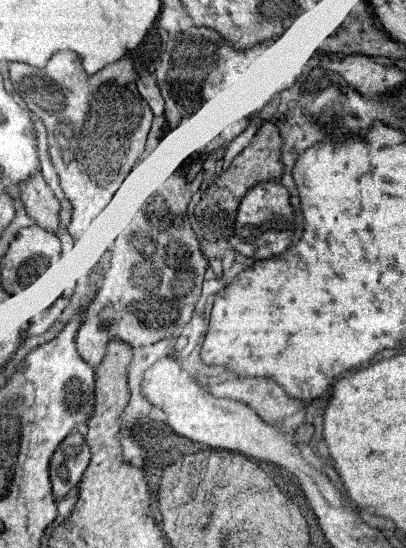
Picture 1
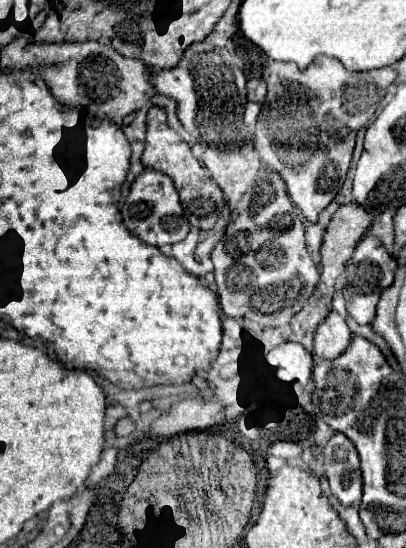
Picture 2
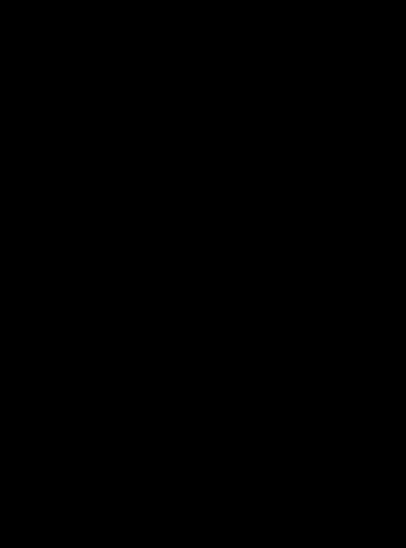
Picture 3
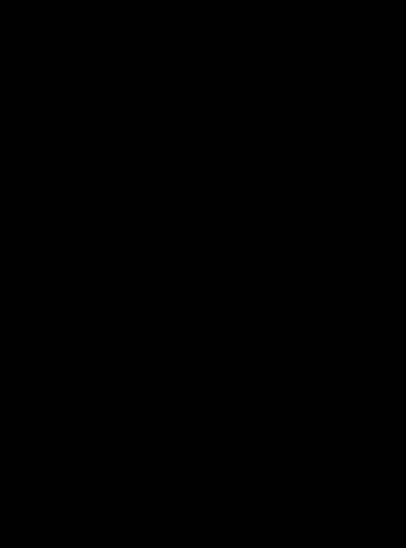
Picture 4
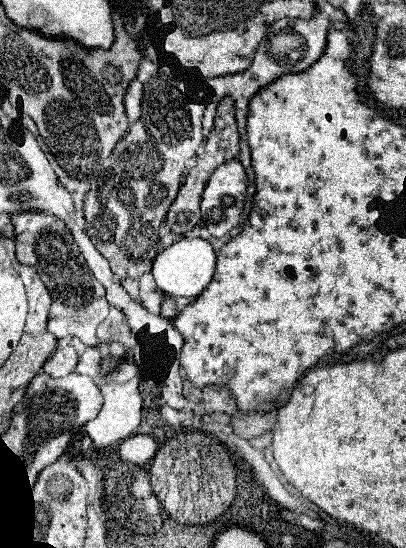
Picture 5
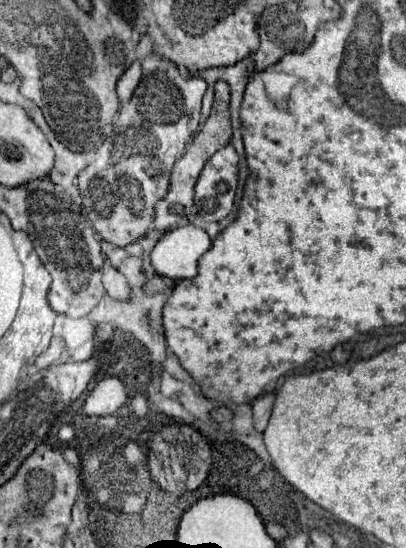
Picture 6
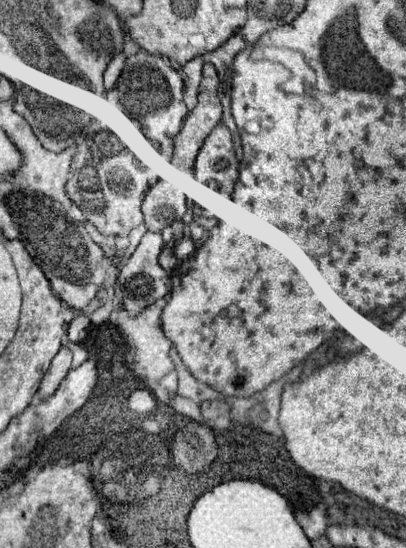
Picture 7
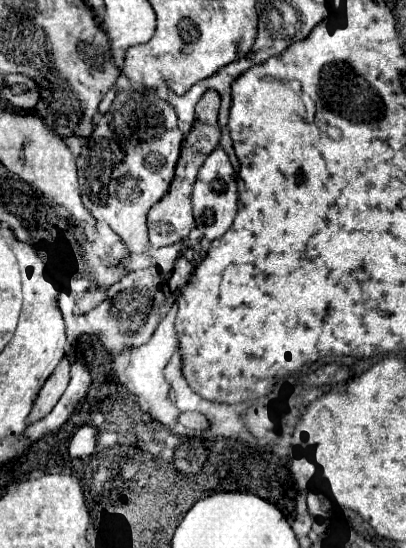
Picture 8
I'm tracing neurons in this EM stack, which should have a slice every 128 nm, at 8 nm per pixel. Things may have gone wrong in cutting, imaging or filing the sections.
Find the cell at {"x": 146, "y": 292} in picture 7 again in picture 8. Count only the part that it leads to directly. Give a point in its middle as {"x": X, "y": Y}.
{"x": 128, "y": 317}

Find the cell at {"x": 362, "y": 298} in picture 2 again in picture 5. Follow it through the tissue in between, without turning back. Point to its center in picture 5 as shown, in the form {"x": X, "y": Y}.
{"x": 79, "y": 301}

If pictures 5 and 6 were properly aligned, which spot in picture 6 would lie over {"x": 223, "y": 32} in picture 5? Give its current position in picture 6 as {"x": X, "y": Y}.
{"x": 228, "y": 22}

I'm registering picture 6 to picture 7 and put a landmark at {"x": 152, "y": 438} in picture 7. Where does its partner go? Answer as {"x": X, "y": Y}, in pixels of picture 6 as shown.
{"x": 136, "y": 439}

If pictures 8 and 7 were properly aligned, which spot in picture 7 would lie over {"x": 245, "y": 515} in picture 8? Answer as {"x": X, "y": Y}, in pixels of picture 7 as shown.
{"x": 249, "y": 500}

